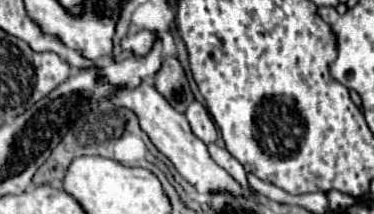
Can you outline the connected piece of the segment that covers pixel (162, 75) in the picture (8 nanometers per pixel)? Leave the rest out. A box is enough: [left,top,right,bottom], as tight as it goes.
[155,57,195,113]

